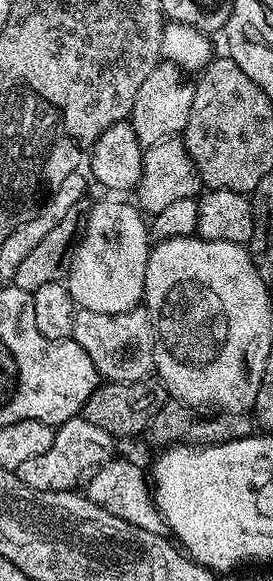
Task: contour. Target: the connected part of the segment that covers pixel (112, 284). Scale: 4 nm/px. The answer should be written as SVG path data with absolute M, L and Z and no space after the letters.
M110 199L114 200L102 200L91 207L82 239L74 249L70 275L64 281L78 308L96 310L100 314L120 314L139 307L143 303L144 270L148 266L148 254L152 247L152 237L148 231L147 221L142 221L143 213L133 203L125 204L122 201L125 199Z

